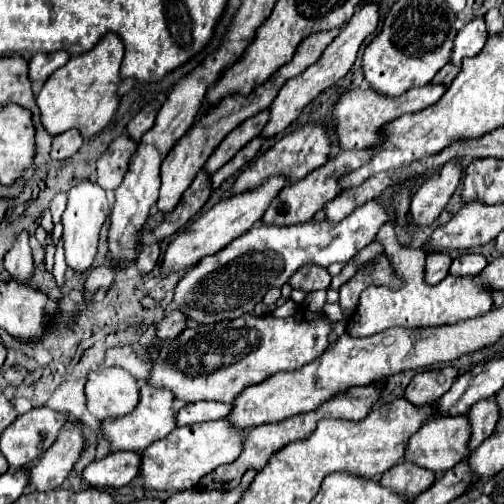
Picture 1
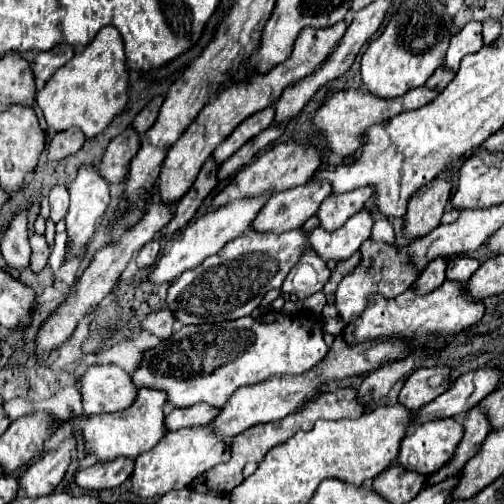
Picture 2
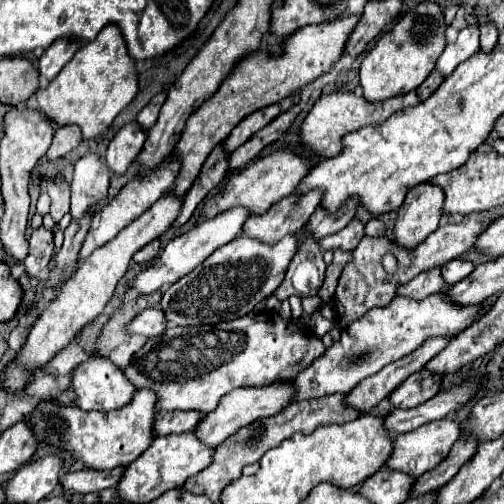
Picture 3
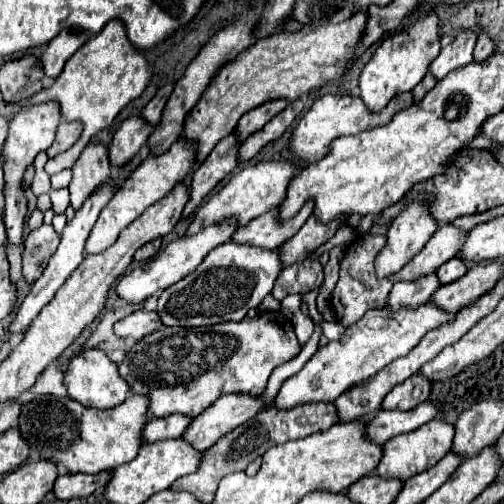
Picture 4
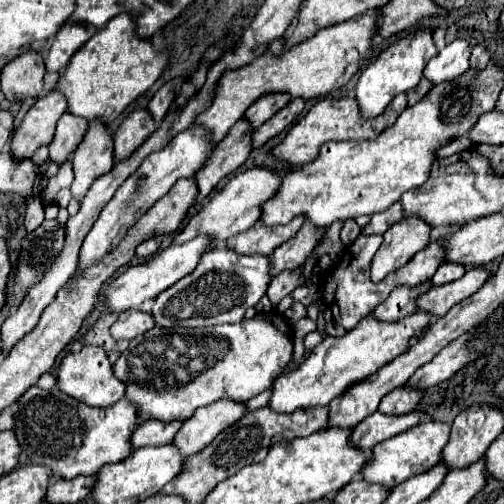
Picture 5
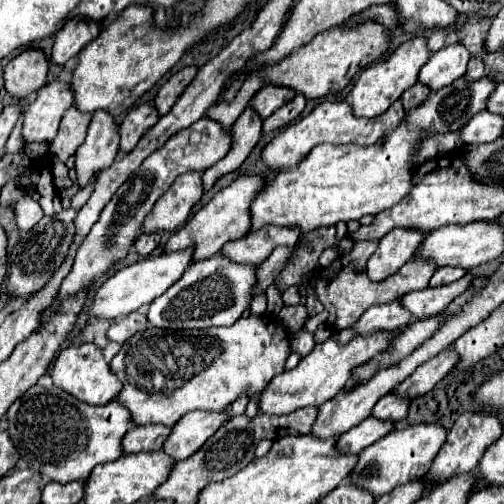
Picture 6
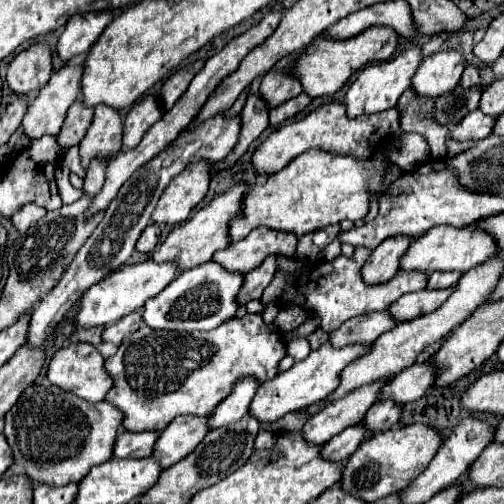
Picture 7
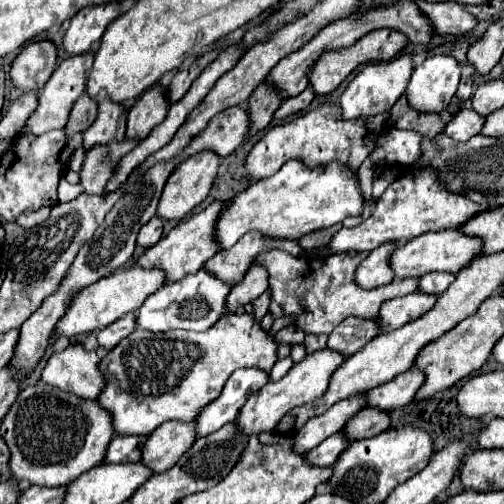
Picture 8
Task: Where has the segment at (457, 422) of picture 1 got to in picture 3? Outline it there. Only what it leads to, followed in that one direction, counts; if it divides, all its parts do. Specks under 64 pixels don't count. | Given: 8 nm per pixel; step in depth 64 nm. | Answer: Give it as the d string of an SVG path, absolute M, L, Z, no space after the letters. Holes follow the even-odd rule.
M442 418L436 422L428 422L412 432L406 434L398 434L396 442L394 442L394 452L390 456L390 460L386 462L386 468L390 470L400 470L412 476L422 476L424 472L436 468L450 452L452 444L460 438L460 422L452 420L452 418Z

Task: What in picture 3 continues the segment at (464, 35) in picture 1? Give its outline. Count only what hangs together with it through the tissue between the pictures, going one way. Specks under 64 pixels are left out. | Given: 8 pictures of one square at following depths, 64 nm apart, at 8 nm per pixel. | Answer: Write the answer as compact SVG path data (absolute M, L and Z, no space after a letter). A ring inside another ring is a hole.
M476 24L466 26L464 30L460 30L456 42L450 42L450 44L446 46L446 50L444 50L444 54L440 56L436 68L438 68L444 76L450 76L460 62L468 60L470 56L474 56L474 54L480 50L480 40L478 40L478 36L480 36L480 30L478 30Z

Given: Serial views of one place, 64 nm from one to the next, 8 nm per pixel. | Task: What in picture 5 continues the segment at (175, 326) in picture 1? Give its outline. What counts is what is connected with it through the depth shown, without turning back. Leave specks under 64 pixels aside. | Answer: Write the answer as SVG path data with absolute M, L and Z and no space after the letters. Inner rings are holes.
M130 310L112 324L110 332L116 340L132 340L132 338L148 332L148 328L154 328L154 326L156 326L156 322L152 320L152 314L146 314L140 310Z

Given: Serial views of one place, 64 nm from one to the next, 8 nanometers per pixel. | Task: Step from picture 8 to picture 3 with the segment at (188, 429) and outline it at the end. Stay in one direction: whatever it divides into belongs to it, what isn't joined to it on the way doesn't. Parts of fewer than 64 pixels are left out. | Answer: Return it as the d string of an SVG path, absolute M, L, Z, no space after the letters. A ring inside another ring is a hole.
M274 382L274 384L268 384L264 388L236 388L232 390L228 396L224 396L218 404L218 408L214 412L210 412L202 422L200 426L196 428L198 432L198 438L208 444L208 446L218 446L222 444L228 436L232 436L234 432L238 432L240 428L252 424L254 420L260 420L260 418L268 418L268 416L276 416L278 412L282 412L290 402L292 402L292 396L294 396L294 386L290 382Z

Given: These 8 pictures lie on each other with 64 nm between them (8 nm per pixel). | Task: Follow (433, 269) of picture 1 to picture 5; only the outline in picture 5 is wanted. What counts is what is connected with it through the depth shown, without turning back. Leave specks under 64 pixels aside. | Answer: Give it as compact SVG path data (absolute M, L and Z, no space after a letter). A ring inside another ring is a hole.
M426 280L424 284L418 284L416 288L406 288L406 286L400 286L400 288L394 288L388 296L388 300L384 304L380 304L372 316L382 320L382 322L388 322L388 320L400 320L408 314L412 314L416 310L416 304L412 304L412 300L416 300L416 296L420 296L420 292L426 292L428 288L432 288L432 280Z

